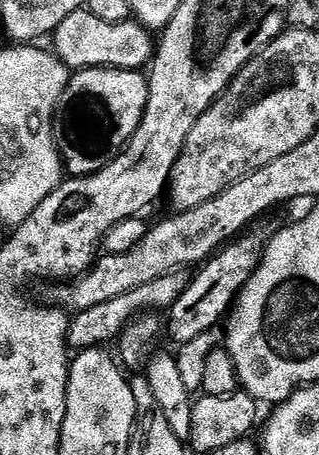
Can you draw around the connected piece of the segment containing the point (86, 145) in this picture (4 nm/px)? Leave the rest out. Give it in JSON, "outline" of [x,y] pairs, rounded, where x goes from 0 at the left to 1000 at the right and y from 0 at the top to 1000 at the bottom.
{"outline":[[[260,152],[232,158],[226,167],[219,167],[216,189],[204,193],[197,209],[185,218],[179,251],[166,255],[166,303],[179,310],[179,330],[191,336],[201,378],[213,382],[216,389],[282,389],[292,380],[304,380],[323,367],[345,363],[348,356],[379,338],[379,330],[392,325],[392,316],[423,297],[423,288],[461,244],[464,224],[467,174],[451,158],[426,152]]]}

